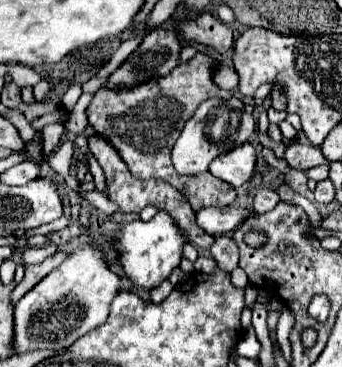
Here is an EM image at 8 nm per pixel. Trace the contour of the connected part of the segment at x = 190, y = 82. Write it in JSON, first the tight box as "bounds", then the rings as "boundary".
{"bounds":[87,52,237,210],"boundary":[[[199,52],[193,60],[179,64],[171,74],[167,74],[167,78],[147,82],[147,86],[139,86],[139,90],[127,90],[127,94],[111,94],[111,90],[103,86],[95,92],[87,108],[89,124],[93,126],[93,130],[107,134],[107,138],[111,138],[115,146],[119,146],[119,154],[123,154],[123,160],[127,162],[135,178],[167,180],[181,194],[185,194],[195,210],[201,210],[203,206],[229,206],[237,196],[235,188],[215,178],[211,172],[201,174],[199,178],[183,178],[175,172],[171,162],[171,148],[199,104],[207,98],[231,96],[231,92],[221,90],[213,80],[217,66],[217,58]]]}

